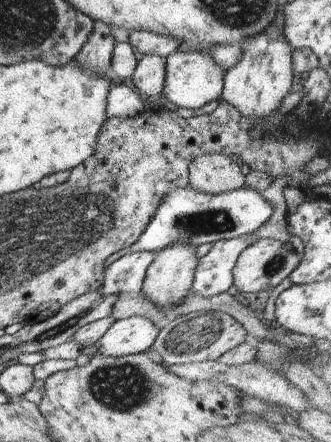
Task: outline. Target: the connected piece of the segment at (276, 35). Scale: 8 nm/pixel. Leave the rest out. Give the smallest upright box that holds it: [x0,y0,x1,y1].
[221,17,294,118]

